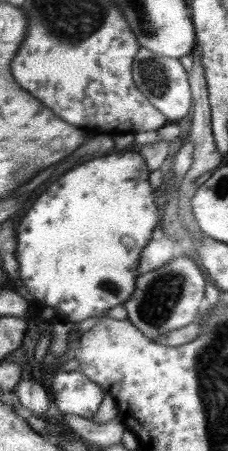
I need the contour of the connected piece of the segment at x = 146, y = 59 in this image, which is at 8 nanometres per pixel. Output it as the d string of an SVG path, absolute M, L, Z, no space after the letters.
M141 47L132 62L132 77L138 91L166 117L168 123L178 123L191 113L193 102L188 74L178 59L159 56L158 53L152 53L150 49Z

